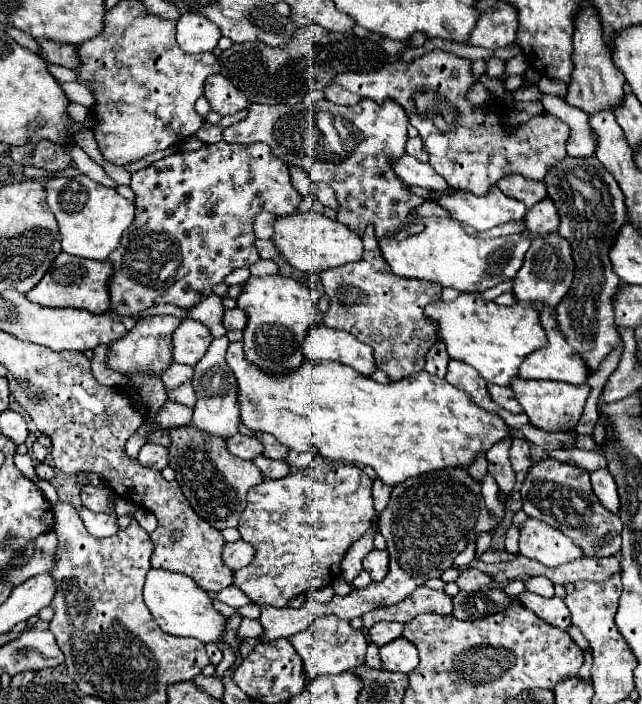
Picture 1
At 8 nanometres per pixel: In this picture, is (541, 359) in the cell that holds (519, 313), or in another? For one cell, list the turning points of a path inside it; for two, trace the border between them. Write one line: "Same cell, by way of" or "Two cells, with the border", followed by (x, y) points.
Two cells, with the border (517, 377), (522, 362), (532, 352), (546, 347), (548, 333), (543, 329), (540, 311)

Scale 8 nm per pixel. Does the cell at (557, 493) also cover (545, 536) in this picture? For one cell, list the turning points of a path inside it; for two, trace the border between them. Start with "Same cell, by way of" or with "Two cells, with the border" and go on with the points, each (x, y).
Two cells, with the border (529, 517), (537, 518), (538, 520), (543, 520), (545, 523), (548, 523), (548, 526), (561, 530), (568, 538), (571, 538), (571, 541), (573, 542)

